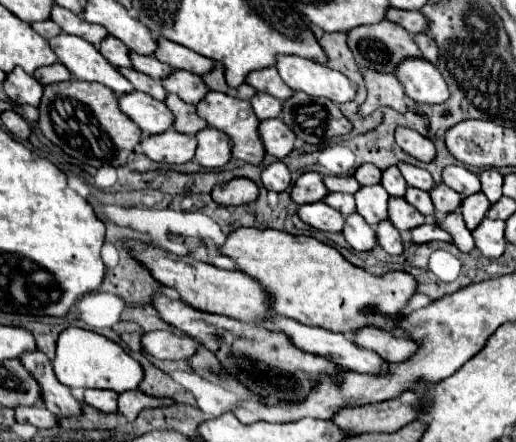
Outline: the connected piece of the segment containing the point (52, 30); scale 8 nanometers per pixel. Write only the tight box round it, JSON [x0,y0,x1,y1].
[32,20,62,40]

